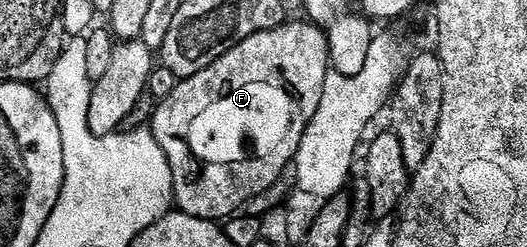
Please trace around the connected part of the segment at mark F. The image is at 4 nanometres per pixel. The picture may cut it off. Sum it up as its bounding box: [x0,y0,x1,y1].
[151,21,331,221]

